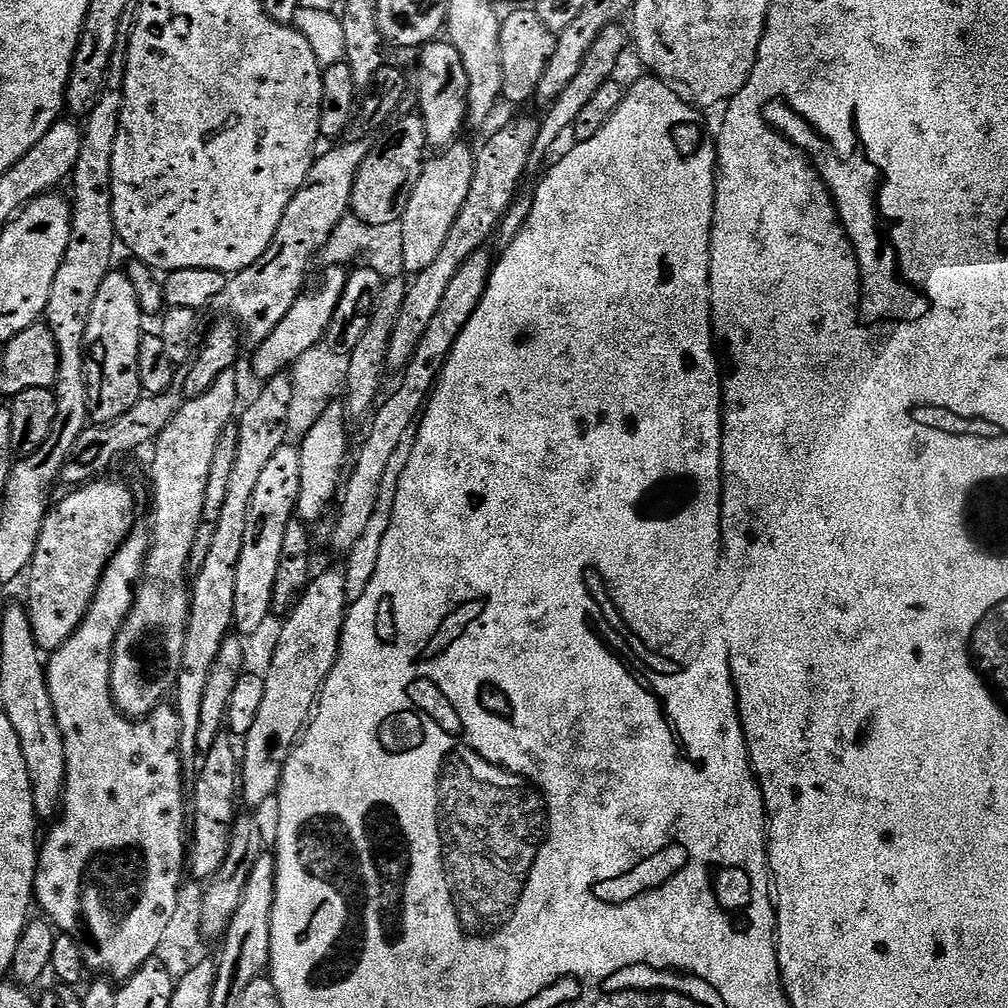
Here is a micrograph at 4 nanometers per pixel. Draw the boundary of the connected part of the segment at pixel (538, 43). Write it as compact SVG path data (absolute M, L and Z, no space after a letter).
M531 7L516 8L509 16L505 15L500 22L500 41L498 54L502 66L502 96L512 104L524 104L535 97L538 82L546 70L546 62L550 62L550 54L554 54L557 33L551 32L538 18Z

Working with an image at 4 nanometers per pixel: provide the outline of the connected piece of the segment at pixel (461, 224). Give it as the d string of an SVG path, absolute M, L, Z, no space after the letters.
M524 116L521 120L512 120L505 128L498 129L480 149L475 149L476 161L470 194L466 194L466 202L462 202L462 210L458 210L458 218L454 218L454 226L450 226L450 234L446 242L442 242L438 258L434 258L434 262L430 262L426 270L415 273L408 284L402 310L398 310L398 322L394 322L394 334L390 334L386 363L389 369L407 368L414 350L418 350L418 342L422 342L422 334L426 334L426 326L430 326L434 314L438 314L438 306L442 306L446 286L450 286L450 281L454 279L454 274L458 274L462 262L466 262L466 258L470 258L470 254L474 254L479 248L485 247L489 243L487 240L493 239L500 220L521 187L520 179L532 160L539 129L539 119L531 120Z

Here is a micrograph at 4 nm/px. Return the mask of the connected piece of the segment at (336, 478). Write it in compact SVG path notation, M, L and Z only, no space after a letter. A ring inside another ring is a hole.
M332 402L318 418L318 422L310 427L310 432L299 441L302 482L298 486L295 515L305 522L322 519L324 511L328 507L331 509L337 499L338 489L342 484L342 473L345 471L346 461L350 456L348 432L344 429L344 420L346 421L345 405ZM340 471L342 471L341 476Z

